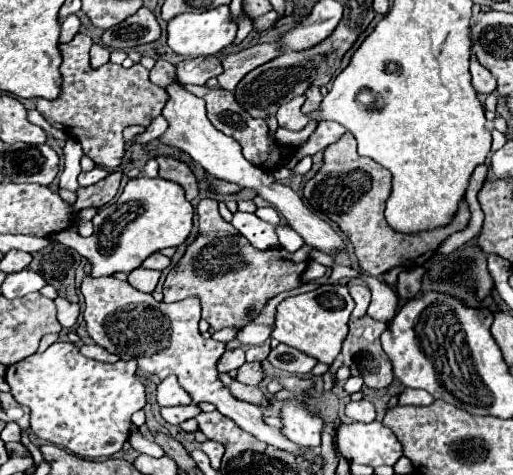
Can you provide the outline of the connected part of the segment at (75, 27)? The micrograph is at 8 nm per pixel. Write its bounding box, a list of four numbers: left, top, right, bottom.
[60,16,80,44]

